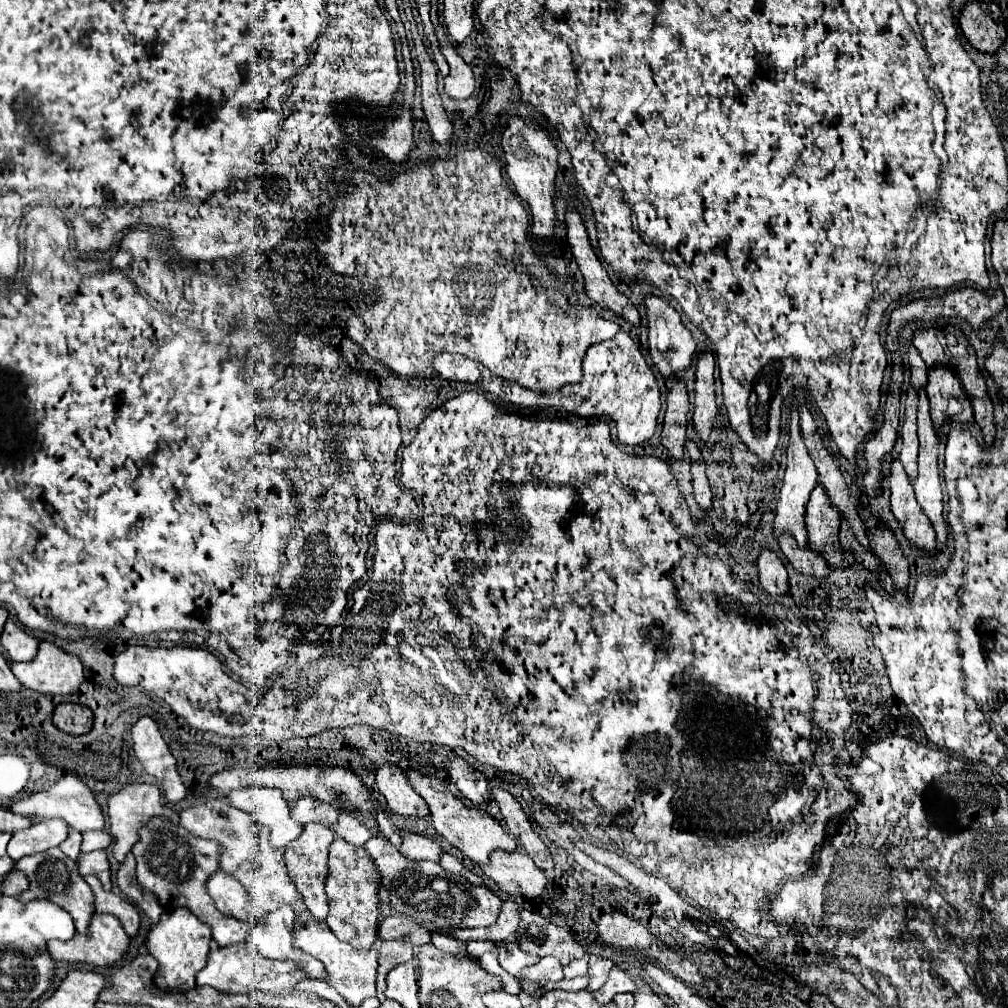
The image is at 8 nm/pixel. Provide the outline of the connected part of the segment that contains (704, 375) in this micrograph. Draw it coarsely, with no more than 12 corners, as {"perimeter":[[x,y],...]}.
{"perimeter":[[697,354],[693,426],[707,440],[717,414],[715,358]]}

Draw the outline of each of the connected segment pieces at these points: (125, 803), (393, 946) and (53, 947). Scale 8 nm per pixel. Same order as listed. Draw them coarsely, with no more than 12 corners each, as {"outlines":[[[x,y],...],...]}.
{"outlines":[[[127,784],[107,798],[115,860],[153,816],[179,816],[151,784]],[[405,940],[383,942],[379,950],[377,994],[385,992],[385,976],[399,962],[411,962]],[[111,914],[91,916],[87,934],[47,942],[51,958],[115,964],[129,936]]]}

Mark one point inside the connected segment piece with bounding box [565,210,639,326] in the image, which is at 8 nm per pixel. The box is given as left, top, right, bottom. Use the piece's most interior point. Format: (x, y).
(598, 284)

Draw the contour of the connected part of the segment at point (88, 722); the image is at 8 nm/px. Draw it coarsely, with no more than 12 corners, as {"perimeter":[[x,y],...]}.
{"perimeter":[[59,704],[53,724],[81,736],[93,726],[93,712],[81,704]]}

